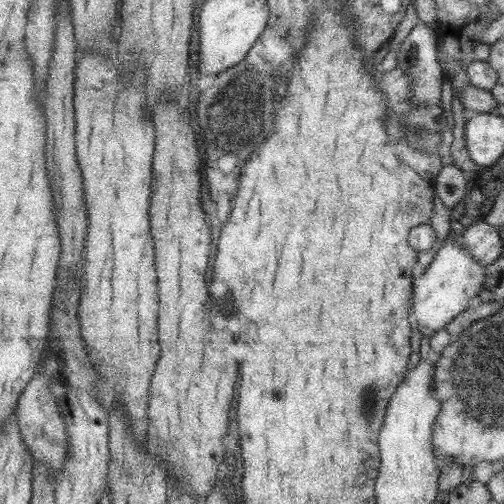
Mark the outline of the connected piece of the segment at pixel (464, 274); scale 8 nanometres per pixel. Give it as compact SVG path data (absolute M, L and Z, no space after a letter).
M456 239L445 240L424 273L412 281L409 316L417 322L421 338L444 328L455 315L463 312L468 307L467 302L481 291L483 282L483 265L473 259Z

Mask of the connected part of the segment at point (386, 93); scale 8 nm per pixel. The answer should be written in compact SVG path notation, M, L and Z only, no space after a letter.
M395 68L388 72L380 73L379 89L383 91L383 97L387 97L387 108L397 114L409 112L409 96L411 85L403 71Z

